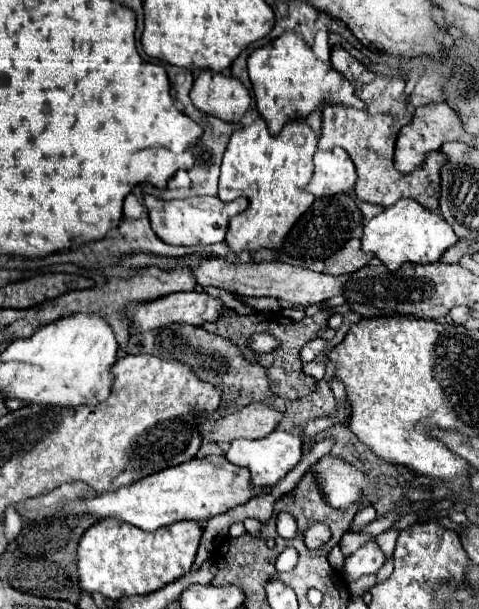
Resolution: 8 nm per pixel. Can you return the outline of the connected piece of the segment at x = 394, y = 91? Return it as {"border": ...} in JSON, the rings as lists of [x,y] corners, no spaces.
{"border":[[[335,45],[331,49],[331,65],[345,75],[347,81],[355,87],[355,95],[365,103],[363,109],[355,109],[349,105],[323,105],[323,129],[319,139],[319,149],[333,149],[335,145],[343,147],[355,167],[357,167],[357,183],[355,193],[361,201],[377,203],[383,207],[393,205],[401,197],[411,197],[419,201],[427,209],[437,209],[439,205],[439,169],[445,163],[445,155],[441,151],[431,151],[425,155],[423,165],[413,169],[411,173],[399,173],[393,167],[393,151],[399,129],[413,117],[407,97],[405,97],[405,81],[401,77],[387,77],[369,71],[361,61],[349,55],[347,49]]]}

